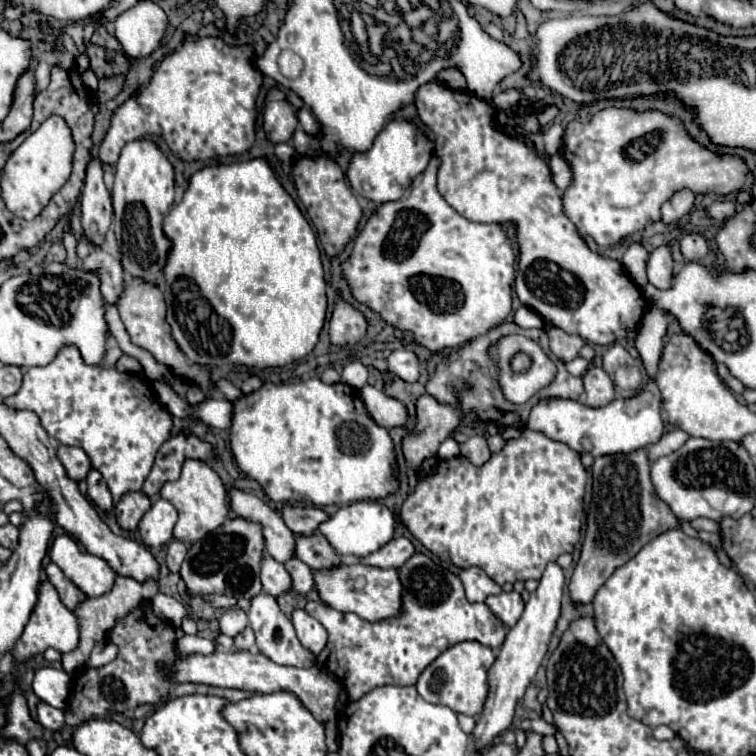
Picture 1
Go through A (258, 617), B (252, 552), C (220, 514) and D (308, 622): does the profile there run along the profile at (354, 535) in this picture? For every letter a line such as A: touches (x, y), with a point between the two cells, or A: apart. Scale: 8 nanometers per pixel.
A: apart
B: apart
C: apart
D: apart

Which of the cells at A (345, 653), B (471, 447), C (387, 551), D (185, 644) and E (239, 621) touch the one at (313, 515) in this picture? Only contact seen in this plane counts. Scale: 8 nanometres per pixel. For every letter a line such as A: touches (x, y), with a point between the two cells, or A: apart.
A: apart
B: apart
C: apart
D: apart
E: apart

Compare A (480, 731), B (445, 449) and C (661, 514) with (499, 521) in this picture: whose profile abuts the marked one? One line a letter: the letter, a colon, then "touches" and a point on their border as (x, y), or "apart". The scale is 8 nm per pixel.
A: touches (545, 568)
B: touches (450, 457)
C: touches (583, 521)

